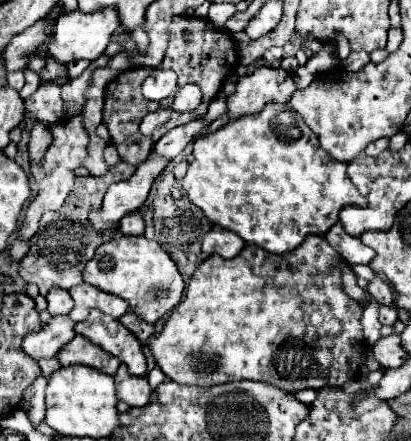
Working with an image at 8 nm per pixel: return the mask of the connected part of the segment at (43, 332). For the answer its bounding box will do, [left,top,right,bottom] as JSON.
[23,316,73,360]

